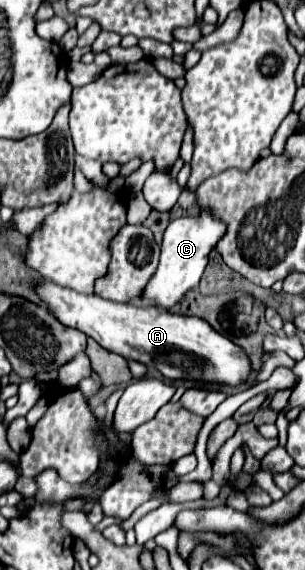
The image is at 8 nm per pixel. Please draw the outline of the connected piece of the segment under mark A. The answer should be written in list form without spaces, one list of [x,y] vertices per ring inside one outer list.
[[[51,281],[35,285],[43,307],[55,315],[65,327],[83,331],[103,349],[119,353],[125,359],[135,359],[145,367],[155,367],[167,379],[205,381],[239,385],[251,373],[251,365],[241,347],[219,335],[199,317],[183,317],[157,307],[139,307],[135,303],[115,303],[97,295],[79,295]]]

